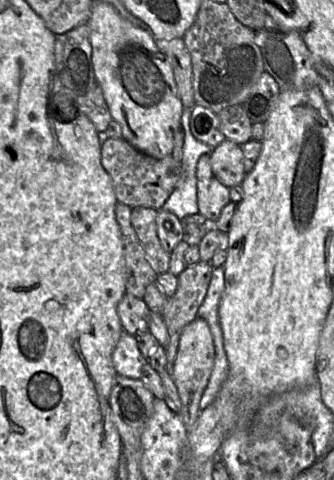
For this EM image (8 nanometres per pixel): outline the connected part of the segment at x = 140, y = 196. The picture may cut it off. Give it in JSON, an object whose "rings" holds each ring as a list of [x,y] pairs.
{"rings":[[[109,138],[101,146],[101,163],[111,177],[117,201],[131,208],[162,209],[177,183],[185,177],[185,170],[172,155],[163,159],[153,158],[123,138]]]}

